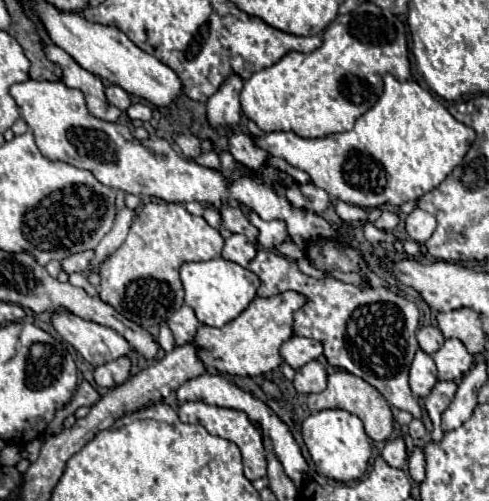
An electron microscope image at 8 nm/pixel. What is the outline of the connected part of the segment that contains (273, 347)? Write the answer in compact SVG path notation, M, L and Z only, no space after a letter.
M286 291L276 297L256 297L234 321L226 323L220 329L202 325L192 339L192 345L198 349L198 359L208 367L220 373L238 375L238 377L256 377L276 369L280 359L280 347L292 337L292 315L304 305L304 297L298 293Z

